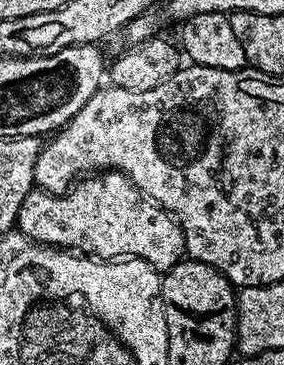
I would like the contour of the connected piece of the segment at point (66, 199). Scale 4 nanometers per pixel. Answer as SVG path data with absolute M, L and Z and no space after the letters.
M100 171L80 178L63 195L32 189L21 201L17 229L35 243L70 249L96 259L140 259L165 273L183 262L187 246L175 216L154 203L120 171Z

